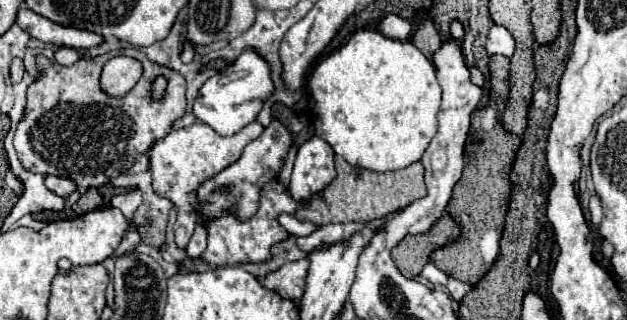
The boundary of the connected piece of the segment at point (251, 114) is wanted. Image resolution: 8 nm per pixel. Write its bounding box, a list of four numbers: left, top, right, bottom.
[193,50,273,136]

